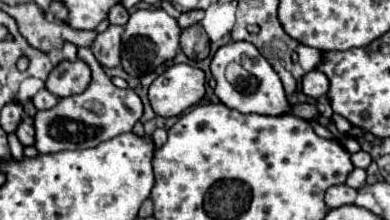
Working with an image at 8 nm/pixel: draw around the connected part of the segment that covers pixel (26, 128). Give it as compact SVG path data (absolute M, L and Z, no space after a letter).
M23 119L21 123L19 123L19 127L17 127L17 137L19 137L19 141L23 143L23 145L33 145L35 143L35 129L33 129L33 125L29 123L29 119Z

